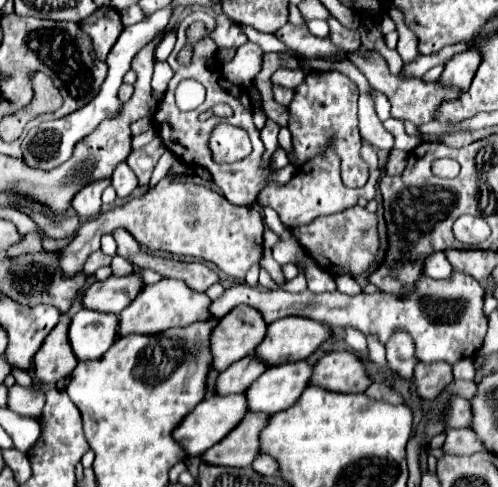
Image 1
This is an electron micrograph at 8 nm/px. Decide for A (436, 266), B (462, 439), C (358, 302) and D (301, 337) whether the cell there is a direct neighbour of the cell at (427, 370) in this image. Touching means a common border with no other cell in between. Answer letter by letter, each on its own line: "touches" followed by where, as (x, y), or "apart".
A: apart
B: apart
C: touches (435, 361)
D: apart

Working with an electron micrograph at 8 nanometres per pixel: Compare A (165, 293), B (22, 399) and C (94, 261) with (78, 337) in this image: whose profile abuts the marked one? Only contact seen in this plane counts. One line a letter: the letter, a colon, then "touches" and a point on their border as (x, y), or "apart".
A: touches (118, 325)
B: apart
C: apart

